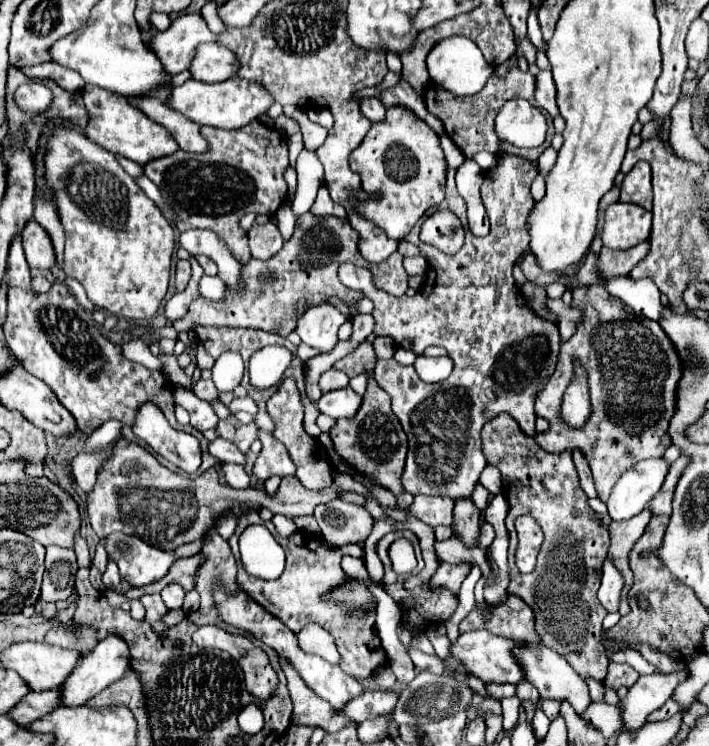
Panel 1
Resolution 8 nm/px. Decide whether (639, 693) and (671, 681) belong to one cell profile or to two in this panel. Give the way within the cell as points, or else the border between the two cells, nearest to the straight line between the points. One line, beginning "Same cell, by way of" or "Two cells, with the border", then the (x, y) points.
Same cell, by way of (656, 699)

